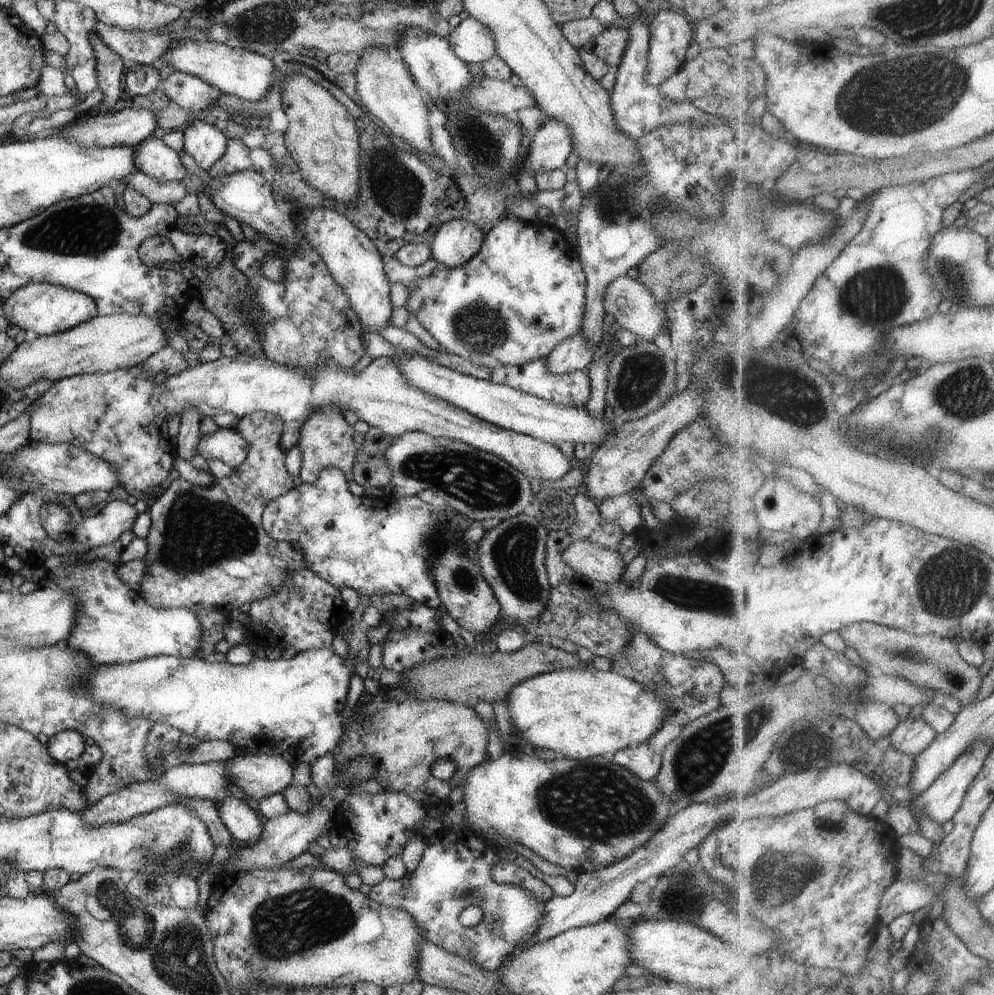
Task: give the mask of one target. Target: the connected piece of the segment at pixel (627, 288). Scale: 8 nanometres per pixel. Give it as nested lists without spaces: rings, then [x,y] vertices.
[[[623,274],[610,282],[604,293],[603,307],[608,314],[612,314],[620,328],[628,329],[640,340],[653,342],[654,336],[663,333],[666,326],[666,313],[656,302],[653,294],[638,280]]]

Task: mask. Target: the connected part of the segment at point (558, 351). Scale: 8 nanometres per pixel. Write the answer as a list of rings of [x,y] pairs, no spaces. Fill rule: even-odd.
[[[582,332],[572,335],[547,356],[548,370],[555,375],[583,371],[593,361],[594,351]]]

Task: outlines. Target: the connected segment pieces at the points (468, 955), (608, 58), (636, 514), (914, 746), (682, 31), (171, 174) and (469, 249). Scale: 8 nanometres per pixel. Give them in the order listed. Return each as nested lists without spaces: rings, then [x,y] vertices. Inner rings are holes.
[[[464,826],[460,832],[443,827],[423,840],[425,851],[417,867],[399,880],[385,878],[369,890],[368,898],[406,911],[419,924],[426,941],[487,971],[498,970],[516,946],[528,943],[538,932],[545,902],[525,888],[497,883],[492,878],[491,868],[503,856],[495,844],[472,827]],[[471,904],[482,908],[483,918],[476,926],[466,927],[458,916]]]
[[[610,25],[606,27],[594,40],[584,43],[587,51],[593,52],[601,61],[617,68],[620,64],[624,49],[629,39],[628,31],[624,28]]]
[[[630,493],[604,499],[599,504],[599,513],[606,522],[619,526],[625,535],[632,535],[644,526],[641,508]]]
[[[923,716],[921,718],[907,718],[893,732],[895,745],[902,752],[919,755],[928,750],[939,737],[940,732]]]
[[[666,9],[660,11],[657,16],[649,19],[649,49],[647,54],[647,73],[645,82],[657,87],[669,76],[681,69],[686,61],[686,50],[692,42],[692,26],[683,11]]]
[[[152,134],[136,146],[133,161],[138,171],[162,182],[186,182],[189,174],[182,165],[178,153]]]
[[[464,218],[442,223],[429,244],[431,256],[440,265],[454,268],[466,264],[479,253],[483,230]]]

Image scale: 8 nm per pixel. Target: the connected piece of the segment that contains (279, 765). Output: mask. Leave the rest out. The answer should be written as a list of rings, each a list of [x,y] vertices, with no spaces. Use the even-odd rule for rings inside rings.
[[[240,753],[226,762],[229,780],[233,784],[236,784],[238,788],[241,788],[244,794],[247,794],[250,798],[254,798],[256,801],[268,798],[274,793],[281,793],[290,785],[293,777],[292,772],[294,772],[294,766],[282,757],[274,757],[266,754],[250,754],[250,756],[246,756]]]

